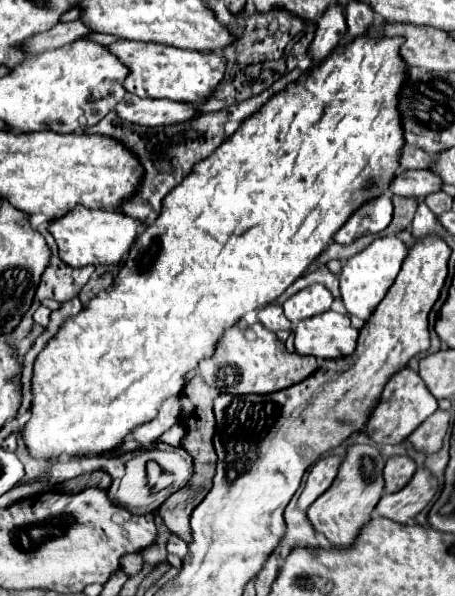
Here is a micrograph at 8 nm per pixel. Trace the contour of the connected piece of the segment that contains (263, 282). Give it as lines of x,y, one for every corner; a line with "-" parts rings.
368,35
354,37
352,41
334,47
334,51
326,57
326,61
314,65
308,73
304,83
290,83
284,91
270,97
266,105
258,109
258,113
250,115
238,131
226,139
210,157
198,161
188,177
172,189
170,195
162,201
162,211
158,219
148,225
138,241
132,245
128,253
128,263
120,269
114,279
114,285
102,291
98,297
90,301
90,307
80,311
76,317
68,319
58,335
46,345
46,349
38,355
34,363
34,379
32,379
32,417
24,429
24,443
28,445
30,453
36,459
58,459
60,455
70,457
88,457
88,455
102,455
114,451
122,445
122,439
138,425
152,421
158,415
158,409
164,399
178,395
182,391
182,377
190,369
198,365
200,359
210,357
214,353
216,341
222,337
224,329
232,327
244,313
260,309
272,301
276,301
298,277
302,277
308,267
320,257
322,251
328,249
334,235
346,225
346,221
368,201
388,195
390,183
400,169
400,155
402,147
406,145
402,133
402,119
398,111
398,97
406,83
406,63
400,57
402,37
382,37
374,39

